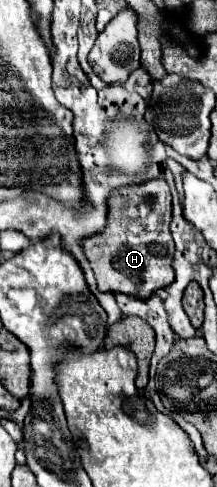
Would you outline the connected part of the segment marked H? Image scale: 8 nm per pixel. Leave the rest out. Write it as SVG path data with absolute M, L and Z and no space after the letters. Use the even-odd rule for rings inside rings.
M149 179L139 185L125 185L111 191L107 199L105 229L99 235L87 237L83 243L83 253L95 273L97 289L147 299L153 291L171 285L175 281L175 271L169 255L173 255L175 245L169 223L171 191L165 179Z

